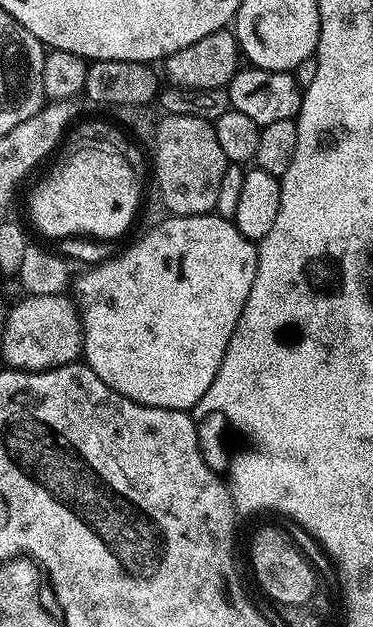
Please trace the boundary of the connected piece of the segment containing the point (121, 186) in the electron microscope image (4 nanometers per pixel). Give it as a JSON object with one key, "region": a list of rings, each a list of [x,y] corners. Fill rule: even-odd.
{"region":[[[83,146],[70,155],[30,195],[30,219],[42,235],[53,241],[70,236],[95,237],[109,241],[136,223],[140,211],[138,179],[124,155],[103,146]]]}

